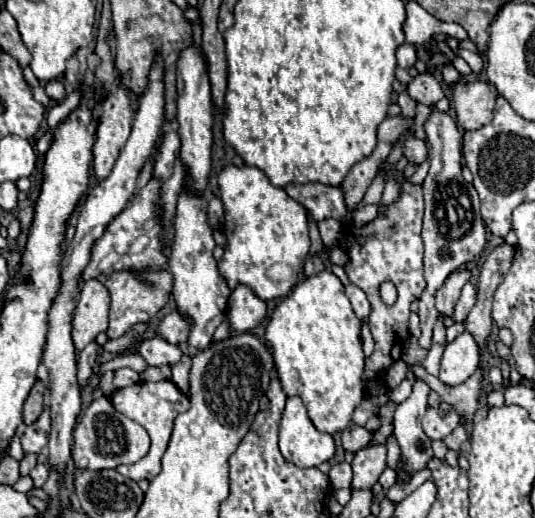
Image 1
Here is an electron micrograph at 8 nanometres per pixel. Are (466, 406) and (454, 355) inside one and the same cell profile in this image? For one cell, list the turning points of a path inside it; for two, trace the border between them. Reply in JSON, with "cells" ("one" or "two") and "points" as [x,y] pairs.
{"cells":"two","points":[[438,377],[445,384],[448,384],[448,387],[455,387],[456,385],[466,382],[479,369]]}

